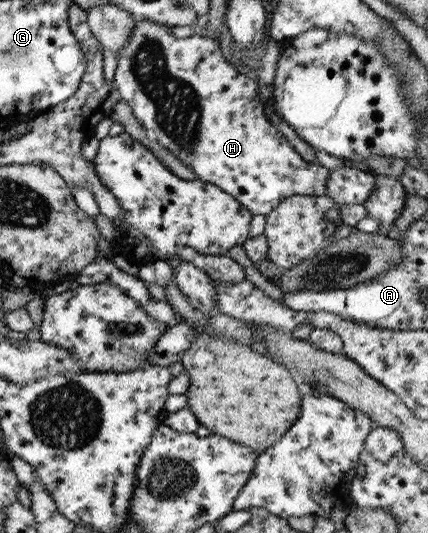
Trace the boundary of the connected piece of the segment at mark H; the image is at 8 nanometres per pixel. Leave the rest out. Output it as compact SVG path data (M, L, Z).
M145 18L135 19L135 26L129 32L125 46L119 50L117 63L114 71L114 87L118 97L131 108L133 115L139 120L139 123L149 131L152 138L175 156L181 163L185 164L192 172L197 174L197 179L205 183L216 185L221 191L228 193L235 198L244 208L249 210L252 215L265 215L273 210L275 206L290 195L310 195L321 196L325 193L325 182L329 177L329 170L317 165L310 164L295 152L293 146L285 139L282 133L269 123L267 116L263 114L264 99L259 96L258 83L255 79L240 74L229 65L221 56L220 47L217 41L213 41L203 35L195 34L191 37L176 38L169 32L169 25L161 22L147 20Z

